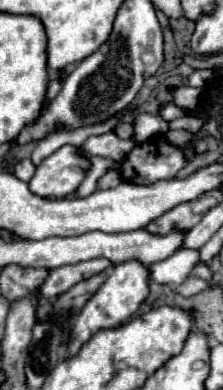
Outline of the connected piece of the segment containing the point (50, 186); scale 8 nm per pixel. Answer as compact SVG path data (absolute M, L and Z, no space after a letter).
M65 144L37 166L29 188L41 198L67 198L79 188L89 168L91 160L83 150L79 146Z

